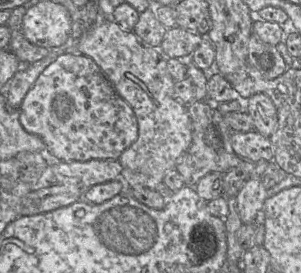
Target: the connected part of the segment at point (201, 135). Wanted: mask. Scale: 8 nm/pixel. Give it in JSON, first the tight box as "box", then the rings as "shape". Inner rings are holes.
{"box":[175,101,272,187],"shape":[[[197,101],[186,106],[192,125],[192,141],[186,152],[178,159],[175,169],[181,175],[185,185],[195,187],[198,181],[212,172],[225,173],[232,168],[240,168],[249,178],[260,178],[272,162],[266,160],[252,161],[235,154],[232,149],[225,149],[213,124],[214,108],[209,101]]]}

